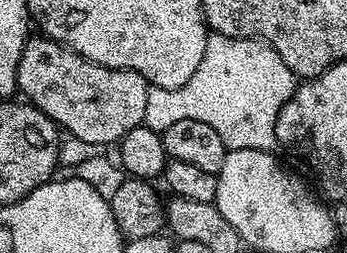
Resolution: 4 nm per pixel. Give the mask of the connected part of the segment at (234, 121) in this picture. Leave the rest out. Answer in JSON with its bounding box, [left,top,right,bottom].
[144,34,295,152]

